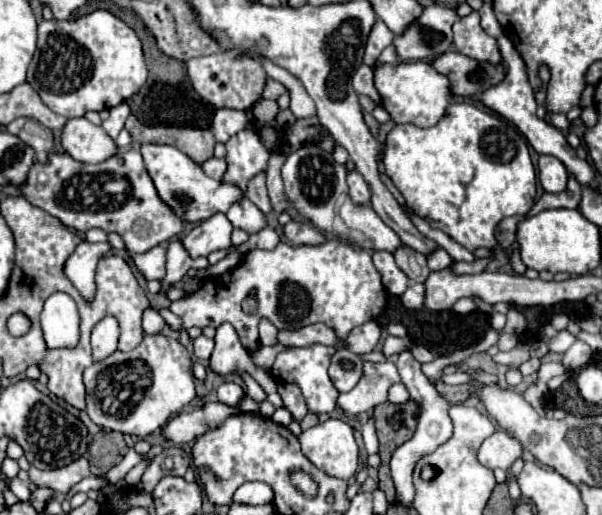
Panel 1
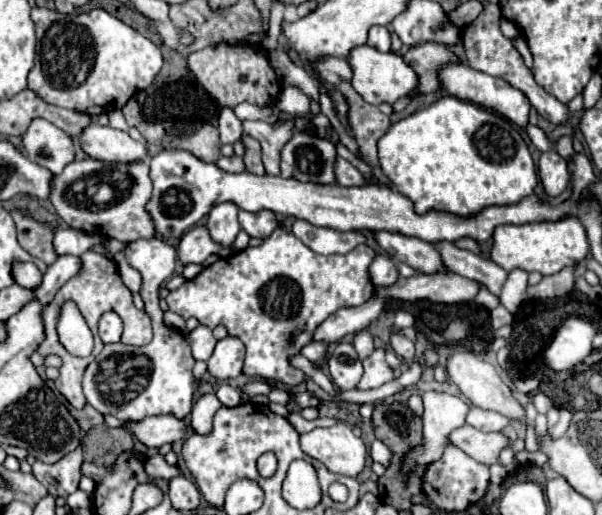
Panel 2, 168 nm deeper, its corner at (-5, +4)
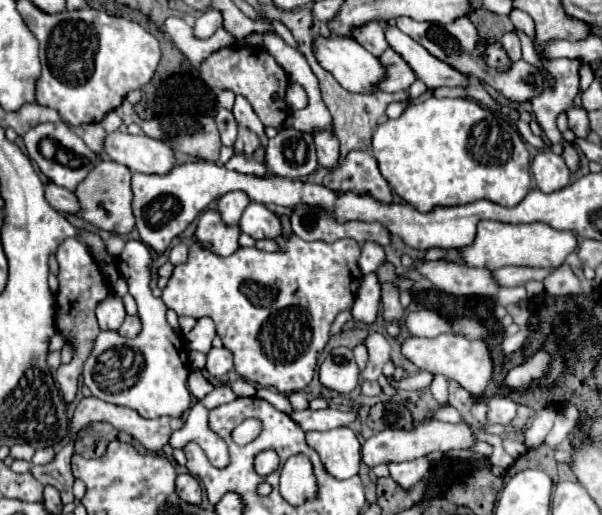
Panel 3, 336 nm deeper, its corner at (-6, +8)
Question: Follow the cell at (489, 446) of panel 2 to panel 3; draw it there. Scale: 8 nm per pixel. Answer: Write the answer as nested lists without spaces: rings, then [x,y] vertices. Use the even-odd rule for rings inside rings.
[[[432,420],[430,424],[414,424],[412,430],[382,430],[370,436],[364,446],[362,446],[362,462],[366,462],[370,468],[376,464],[386,464],[386,462],[402,462],[402,460],[412,460],[418,456],[426,456],[428,452],[440,450],[448,452],[452,448],[472,448],[476,444],[476,436],[472,428],[466,422],[450,424],[450,422],[440,422]]]

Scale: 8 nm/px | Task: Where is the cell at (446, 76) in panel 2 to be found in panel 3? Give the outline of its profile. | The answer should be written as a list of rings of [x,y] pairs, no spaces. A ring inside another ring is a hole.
[[[382,24],[382,26],[384,26],[390,48],[402,54],[402,58],[412,66],[416,78],[420,78],[428,88],[438,88],[438,86],[468,88],[470,86],[470,78],[466,74],[460,74],[460,70],[452,70],[452,66],[448,66],[446,62],[432,58],[432,54],[428,54],[424,46],[408,38],[398,28],[392,28],[388,24]]]

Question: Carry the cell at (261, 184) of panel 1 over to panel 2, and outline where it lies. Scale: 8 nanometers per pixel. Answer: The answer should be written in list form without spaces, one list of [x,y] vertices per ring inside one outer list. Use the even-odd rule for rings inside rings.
[[[247,134],[241,136],[241,142],[245,146],[243,160],[245,160],[247,170],[253,172],[253,174],[257,174],[257,176],[265,174],[265,168],[263,168],[263,162],[261,162],[261,146],[259,146],[259,142],[251,140],[251,136],[247,136]]]

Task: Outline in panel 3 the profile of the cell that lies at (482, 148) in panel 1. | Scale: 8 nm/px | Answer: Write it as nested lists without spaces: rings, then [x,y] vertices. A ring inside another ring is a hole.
[[[428,98],[426,102],[422,104],[416,104],[416,106],[408,106],[404,110],[404,114],[396,120],[386,120],[384,124],[380,124],[376,130],[374,130],[374,136],[372,136],[372,154],[374,158],[378,160],[378,168],[382,172],[382,176],[388,180],[390,188],[396,190],[396,194],[412,204],[416,210],[420,212],[430,212],[434,206],[456,206],[456,204],[470,204],[470,202],[476,202],[480,198],[486,198],[490,202],[496,202],[496,204],[502,204],[502,206],[516,206],[528,192],[530,192],[530,154],[526,150],[526,144],[524,140],[520,138],[518,130],[502,116],[498,114],[492,114],[490,110],[478,106],[474,100],[468,100],[468,98]]]

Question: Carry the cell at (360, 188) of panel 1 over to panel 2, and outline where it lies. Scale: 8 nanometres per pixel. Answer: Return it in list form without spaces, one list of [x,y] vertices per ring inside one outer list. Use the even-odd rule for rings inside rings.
[[[337,156],[335,160],[335,180],[341,186],[363,186],[363,174],[347,160],[343,160],[341,156]]]

